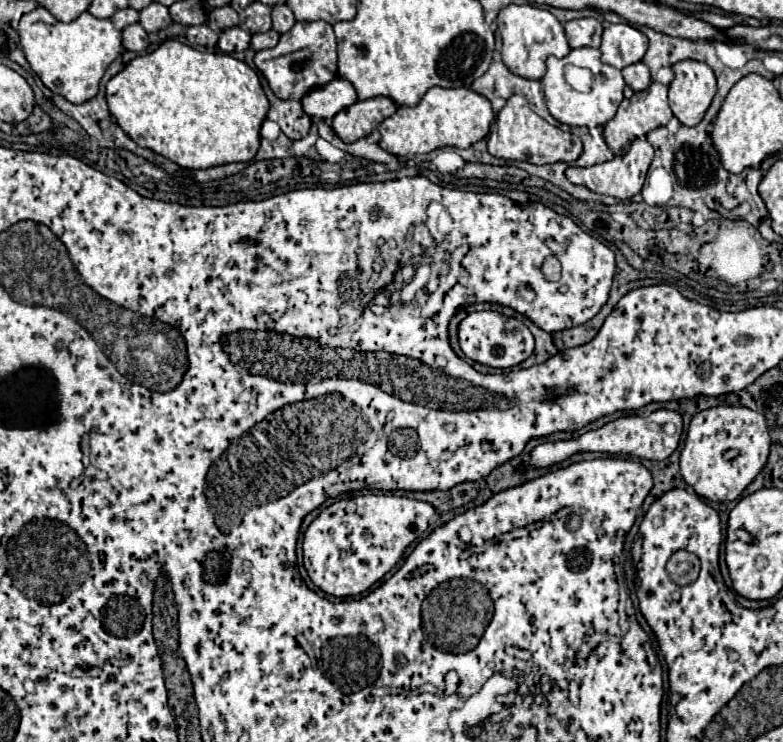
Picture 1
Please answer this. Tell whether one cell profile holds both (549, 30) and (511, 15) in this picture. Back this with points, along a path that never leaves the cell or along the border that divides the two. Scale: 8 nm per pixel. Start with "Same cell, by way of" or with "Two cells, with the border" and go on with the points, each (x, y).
Same cell, by way of (530, 24)

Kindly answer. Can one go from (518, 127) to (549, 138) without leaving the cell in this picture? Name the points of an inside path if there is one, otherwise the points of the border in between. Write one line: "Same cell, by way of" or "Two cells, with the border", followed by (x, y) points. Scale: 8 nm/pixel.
Same cell, by way of (534, 133)

